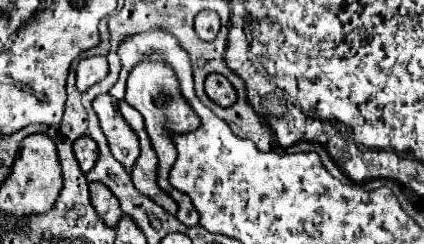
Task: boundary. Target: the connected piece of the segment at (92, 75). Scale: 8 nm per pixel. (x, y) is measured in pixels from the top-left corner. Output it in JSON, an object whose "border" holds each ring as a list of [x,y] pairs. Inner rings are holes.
{"border":[[[90,57],[82,59],[76,69],[76,87],[80,93],[84,93],[94,83],[102,81],[108,75],[108,61],[106,57]]]}

